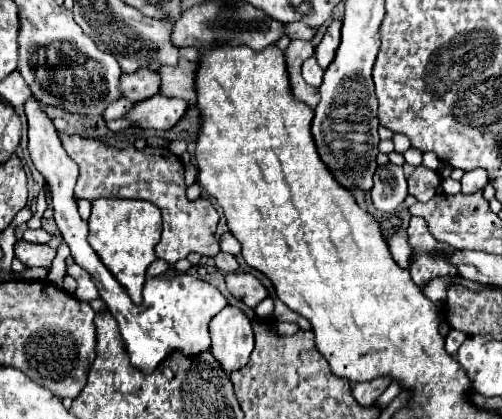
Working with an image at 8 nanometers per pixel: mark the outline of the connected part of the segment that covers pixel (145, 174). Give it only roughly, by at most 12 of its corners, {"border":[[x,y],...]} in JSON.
{"border":[[61,135],[77,199],[147,199],[163,213],[155,255],[215,257],[219,215],[185,197],[169,147],[113,149]]}

